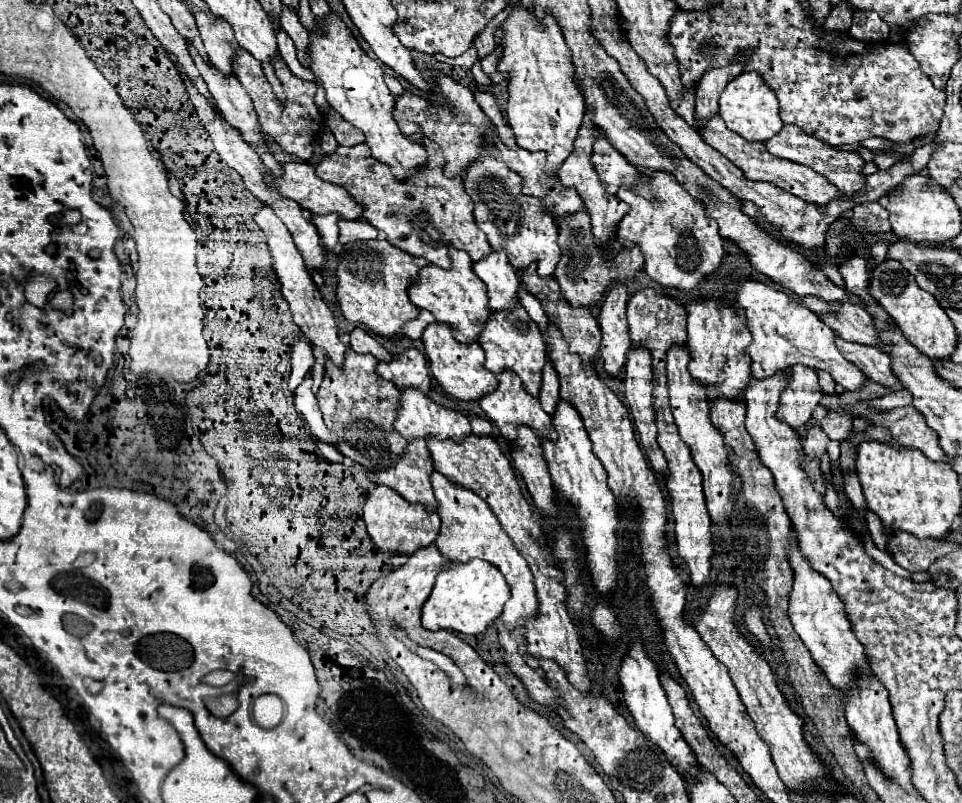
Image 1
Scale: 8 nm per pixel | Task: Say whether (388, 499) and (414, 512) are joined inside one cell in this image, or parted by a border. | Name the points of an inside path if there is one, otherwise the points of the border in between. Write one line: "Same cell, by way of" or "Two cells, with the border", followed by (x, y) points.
Same cell, by way of (395, 515)

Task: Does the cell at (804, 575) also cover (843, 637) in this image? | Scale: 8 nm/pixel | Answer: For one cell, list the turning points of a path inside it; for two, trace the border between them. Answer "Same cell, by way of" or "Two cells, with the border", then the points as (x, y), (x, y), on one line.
Same cell, by way of (820, 615)

